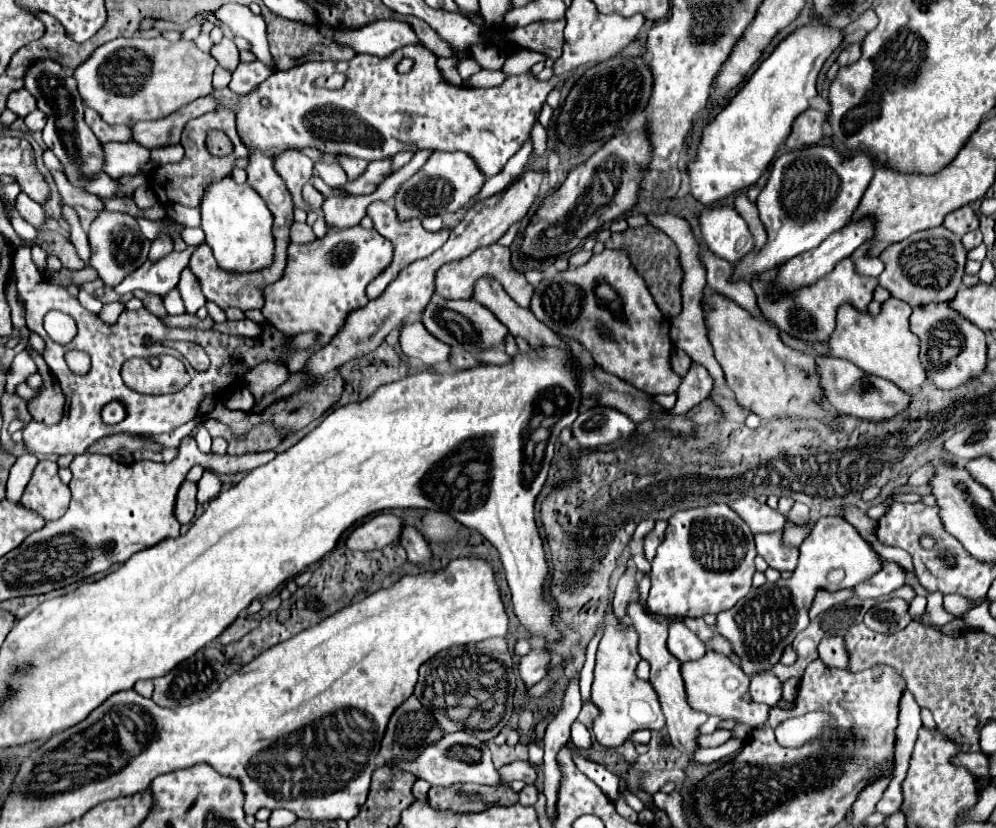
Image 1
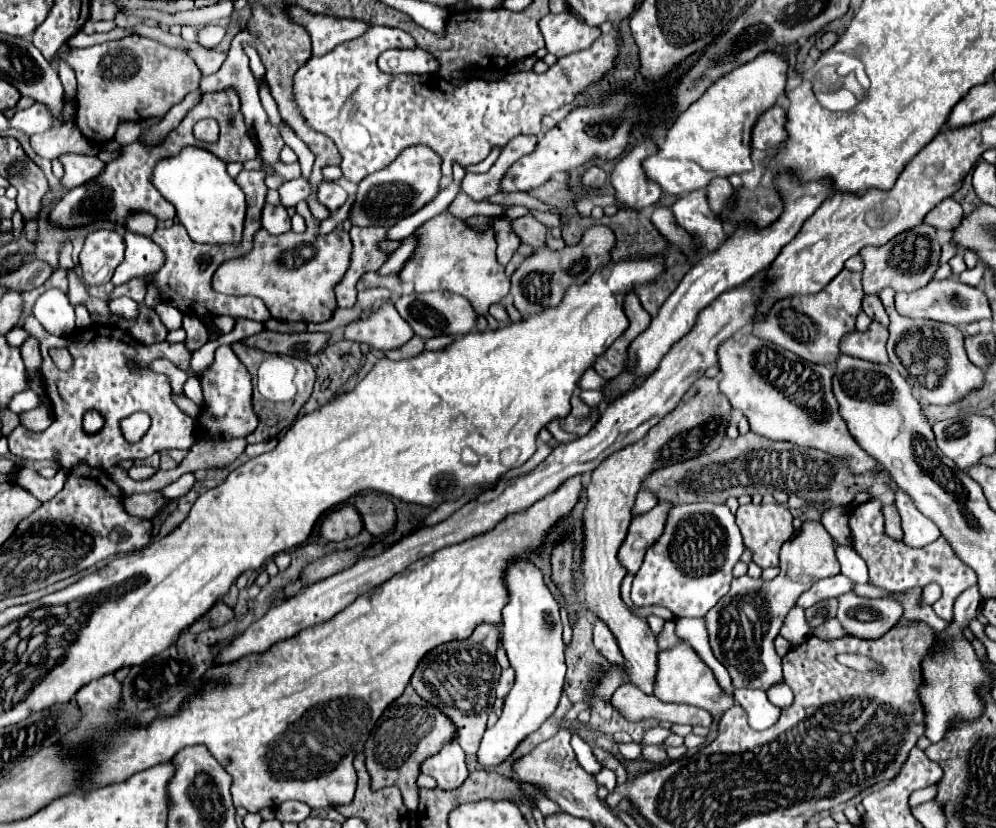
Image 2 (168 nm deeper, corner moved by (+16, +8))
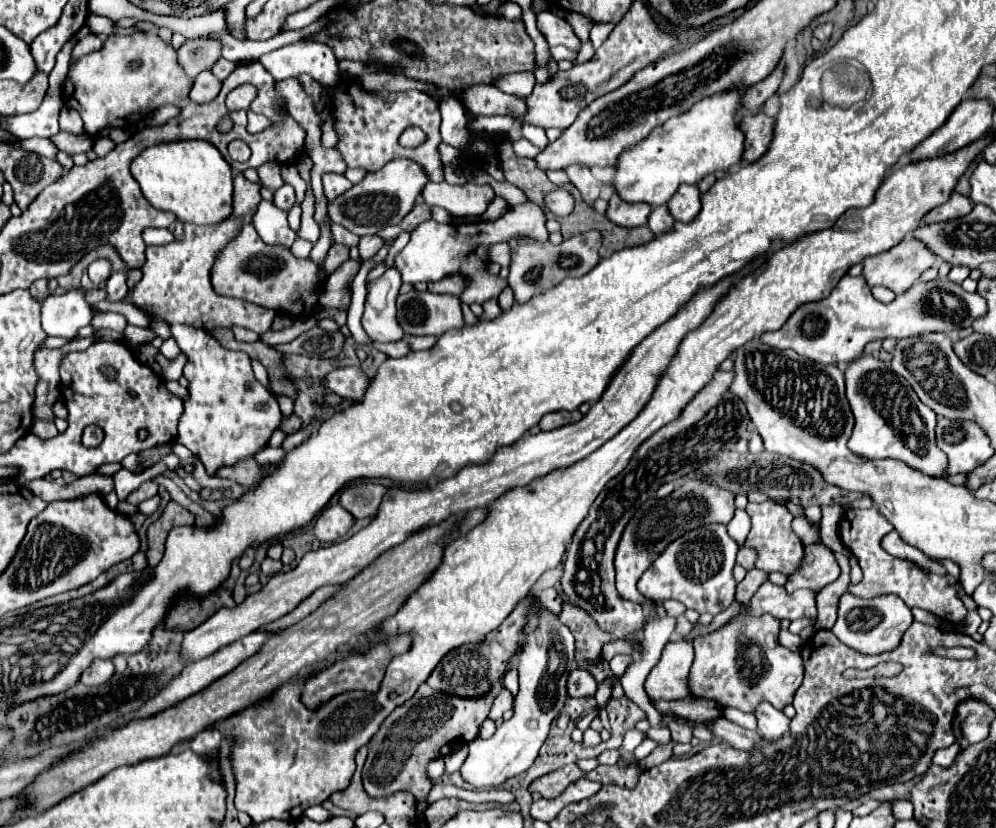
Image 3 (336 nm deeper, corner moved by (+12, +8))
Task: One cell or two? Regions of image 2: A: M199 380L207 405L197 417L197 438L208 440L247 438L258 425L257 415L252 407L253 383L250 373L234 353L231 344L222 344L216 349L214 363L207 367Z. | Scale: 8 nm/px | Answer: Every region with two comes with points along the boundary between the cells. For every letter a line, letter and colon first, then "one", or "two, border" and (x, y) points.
A: one

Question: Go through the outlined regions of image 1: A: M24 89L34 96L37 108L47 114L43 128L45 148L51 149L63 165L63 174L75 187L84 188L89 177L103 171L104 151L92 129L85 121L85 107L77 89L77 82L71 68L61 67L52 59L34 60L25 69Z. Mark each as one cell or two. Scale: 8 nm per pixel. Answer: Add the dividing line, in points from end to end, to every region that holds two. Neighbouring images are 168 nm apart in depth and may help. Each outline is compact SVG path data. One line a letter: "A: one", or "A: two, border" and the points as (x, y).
A: one

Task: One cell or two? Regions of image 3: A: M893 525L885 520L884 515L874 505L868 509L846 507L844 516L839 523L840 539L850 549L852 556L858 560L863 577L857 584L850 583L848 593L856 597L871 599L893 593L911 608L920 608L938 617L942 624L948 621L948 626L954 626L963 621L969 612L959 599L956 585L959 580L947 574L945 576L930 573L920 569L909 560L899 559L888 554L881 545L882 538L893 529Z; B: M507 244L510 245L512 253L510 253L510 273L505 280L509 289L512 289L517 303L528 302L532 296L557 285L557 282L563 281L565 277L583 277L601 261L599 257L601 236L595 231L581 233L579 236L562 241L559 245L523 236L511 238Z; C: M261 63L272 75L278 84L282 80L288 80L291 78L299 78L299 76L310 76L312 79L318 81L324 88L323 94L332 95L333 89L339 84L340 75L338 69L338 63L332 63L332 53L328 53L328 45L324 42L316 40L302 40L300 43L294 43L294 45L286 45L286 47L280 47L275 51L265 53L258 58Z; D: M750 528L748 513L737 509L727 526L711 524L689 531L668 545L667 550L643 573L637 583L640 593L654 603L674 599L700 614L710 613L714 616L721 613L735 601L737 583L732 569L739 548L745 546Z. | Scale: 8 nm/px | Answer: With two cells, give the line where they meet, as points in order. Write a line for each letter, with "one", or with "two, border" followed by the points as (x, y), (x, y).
A: one
B: one
C: one
D: two, border (726, 526), (727, 533), (736, 541), (738, 548)

